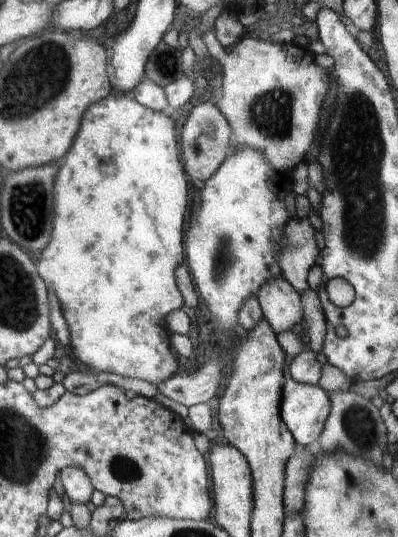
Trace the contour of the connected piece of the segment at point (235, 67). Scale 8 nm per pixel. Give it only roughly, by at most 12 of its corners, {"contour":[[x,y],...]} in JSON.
{"contour":[[309,46],[222,47],[233,145],[276,171],[308,160],[330,69]]}

